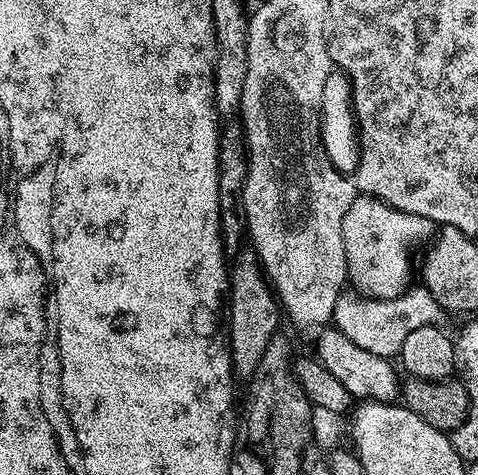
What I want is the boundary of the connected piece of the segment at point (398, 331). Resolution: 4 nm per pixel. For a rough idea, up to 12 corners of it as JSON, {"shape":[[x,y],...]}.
{"shape":[[423,286],[377,300],[337,299],[332,323],[355,346],[400,357],[403,338],[440,325]]}

